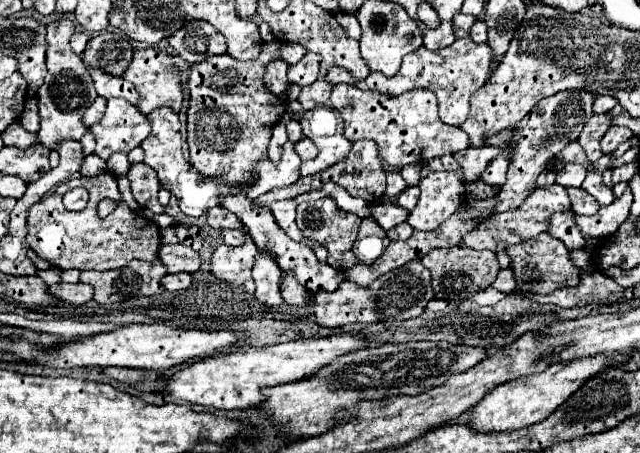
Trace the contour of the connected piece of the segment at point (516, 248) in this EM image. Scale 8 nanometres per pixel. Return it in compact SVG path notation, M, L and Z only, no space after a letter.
M540 233L538 237L530 239L530 241L520 241L518 245L510 245L510 249L506 249L506 253L510 255L510 267L514 269L516 281L518 281L518 289L526 291L526 293L552 293L560 287L574 287L580 281L580 269L572 265L570 261L570 251L566 249L566 245L562 245L562 241L550 237L548 233Z

